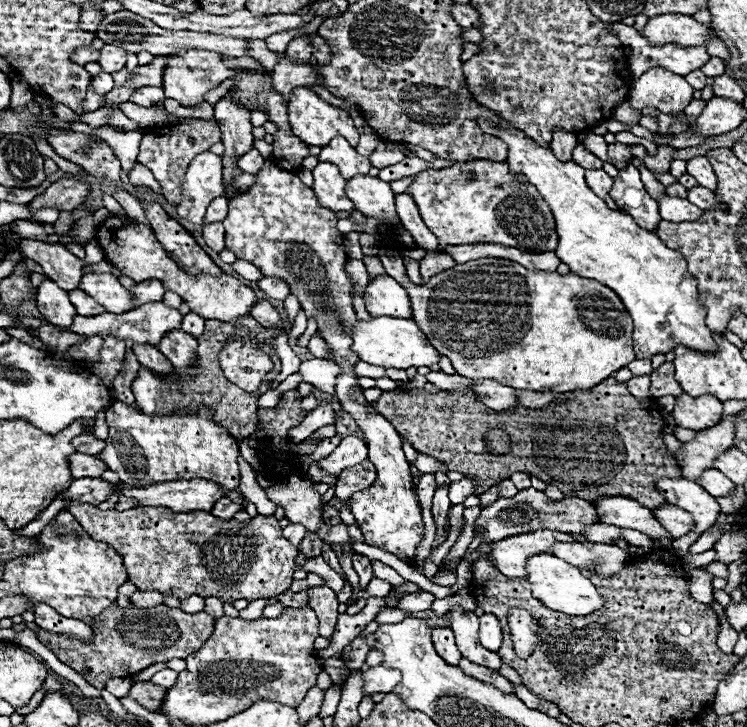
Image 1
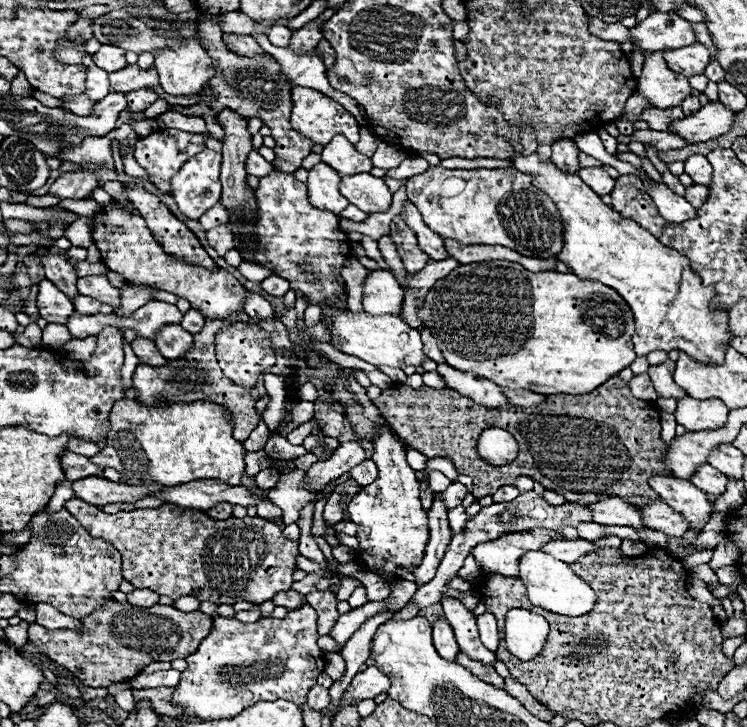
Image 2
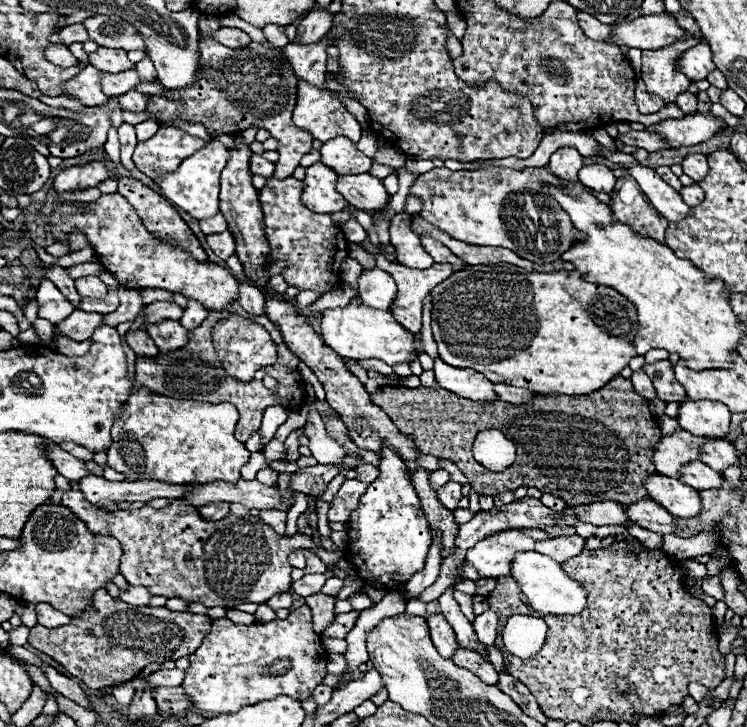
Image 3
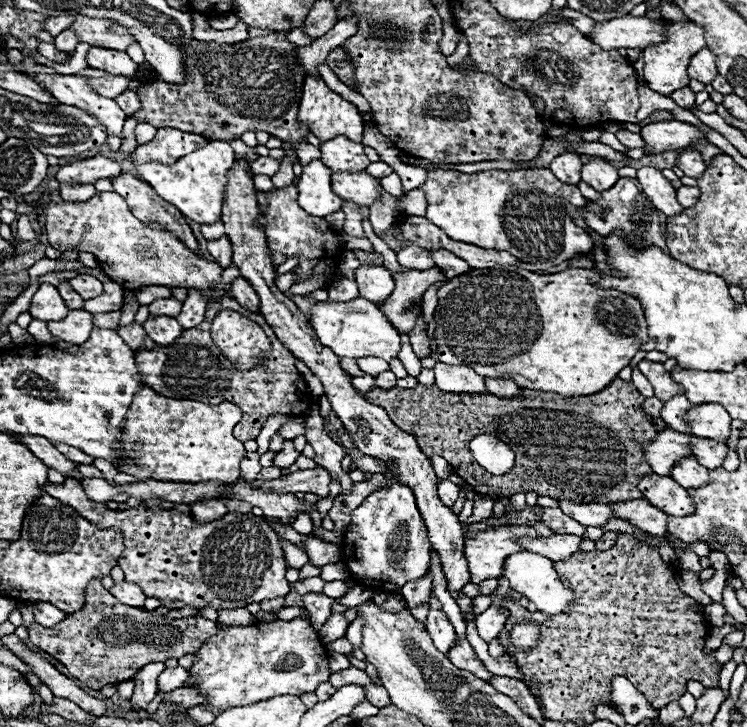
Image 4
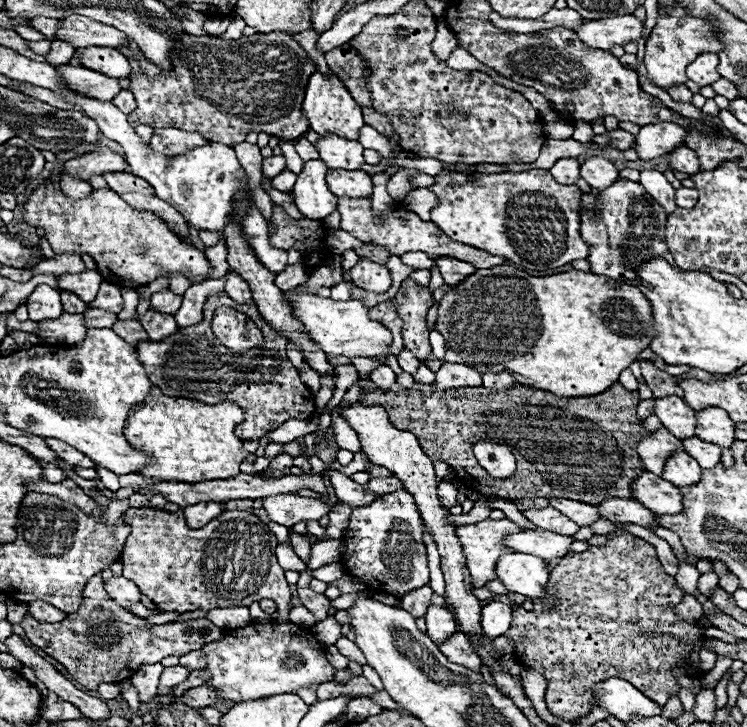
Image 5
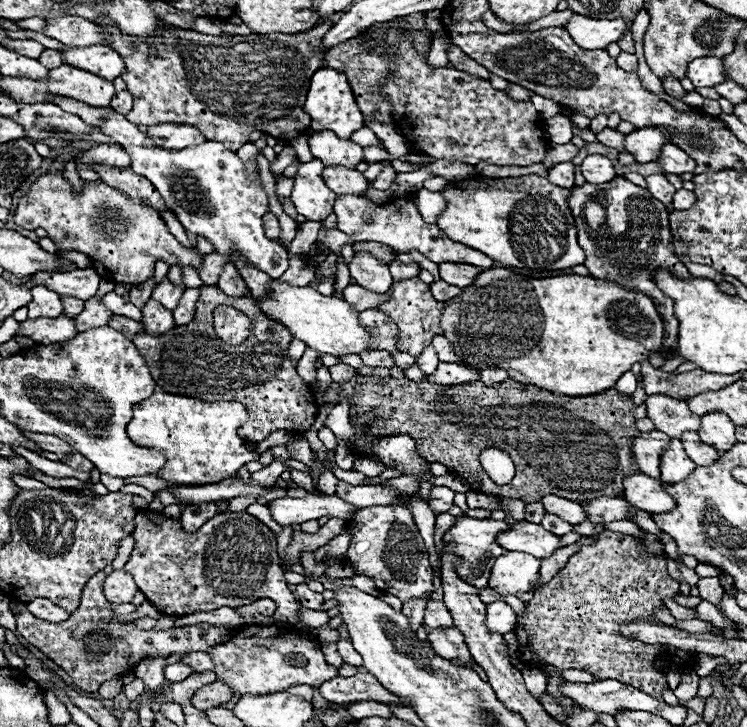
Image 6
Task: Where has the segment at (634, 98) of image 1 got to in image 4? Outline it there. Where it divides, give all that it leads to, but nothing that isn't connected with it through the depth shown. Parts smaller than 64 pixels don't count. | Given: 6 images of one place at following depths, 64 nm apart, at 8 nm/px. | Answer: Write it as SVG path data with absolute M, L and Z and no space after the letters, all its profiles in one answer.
M668 20L664 40L660 44L652 44L652 46L644 48L644 80L646 80L646 84L662 96L670 96L672 90L680 90L680 88L688 86L690 78L686 74L686 66L690 64L692 54L696 54L702 48L708 48L702 26L698 26L696 22L686 22L686 20L680 20L680 22Z

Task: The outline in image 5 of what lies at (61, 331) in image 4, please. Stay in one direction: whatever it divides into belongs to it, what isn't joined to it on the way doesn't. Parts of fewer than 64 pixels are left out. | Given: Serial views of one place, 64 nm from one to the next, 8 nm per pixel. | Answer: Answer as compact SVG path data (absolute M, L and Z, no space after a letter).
M62 314L56 320L38 322L38 338L44 344L74 344L84 340L86 326L82 314Z

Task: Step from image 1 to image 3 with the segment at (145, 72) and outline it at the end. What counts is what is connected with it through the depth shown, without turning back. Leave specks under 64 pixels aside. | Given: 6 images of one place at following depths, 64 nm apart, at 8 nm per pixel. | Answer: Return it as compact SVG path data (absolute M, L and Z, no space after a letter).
M136 70L120 72L120 74L110 74L110 72L100 72L100 84L104 94L108 96L120 96L128 90L132 90L140 82Z

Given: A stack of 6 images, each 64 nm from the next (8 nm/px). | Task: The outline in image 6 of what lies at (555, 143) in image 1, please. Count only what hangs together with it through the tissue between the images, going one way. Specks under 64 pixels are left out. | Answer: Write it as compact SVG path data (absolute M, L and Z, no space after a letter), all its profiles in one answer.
M560 162L560 164L556 164L554 168L548 170L548 180L554 186L570 190L574 186L574 164L572 162Z

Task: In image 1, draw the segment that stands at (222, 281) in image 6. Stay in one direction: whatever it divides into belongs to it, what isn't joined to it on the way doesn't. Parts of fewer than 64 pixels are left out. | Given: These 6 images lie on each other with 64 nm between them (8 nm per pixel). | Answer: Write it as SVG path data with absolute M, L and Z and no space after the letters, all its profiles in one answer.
M258 300L258 302L250 308L250 316L256 318L256 320L258 320L262 326L266 326L266 328L276 328L276 326L284 328L284 322L280 320L280 314L278 314L276 308L274 308L270 302L266 302L266 300Z

